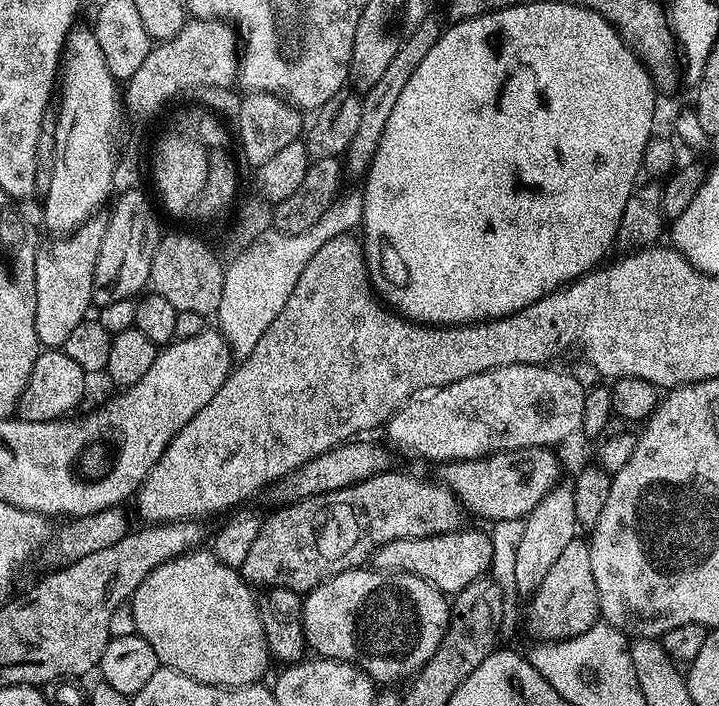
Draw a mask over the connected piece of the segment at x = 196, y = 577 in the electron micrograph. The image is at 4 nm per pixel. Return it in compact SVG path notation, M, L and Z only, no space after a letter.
M204 551L187 552L158 566L148 575L146 582L136 588L130 601L136 632L154 646L154 654L158 654L163 667L172 668L203 684L243 688L246 684L263 681L270 653L262 630L257 597L252 597L253 589L237 569L220 561L214 551Z

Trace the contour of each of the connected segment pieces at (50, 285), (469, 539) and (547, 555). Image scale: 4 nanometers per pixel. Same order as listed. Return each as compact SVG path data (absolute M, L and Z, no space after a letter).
M97 214L92 216L77 232L73 232L71 236L67 238L57 239L57 244L52 244L48 248L48 256L44 253L44 250L37 251L36 254L36 333L40 339L41 345L48 350L60 350L63 349L66 338L70 338L71 332L77 328L89 315L88 308L93 307L92 303L92 287L94 286L94 266L98 262L98 250L102 250L102 238L106 238L106 230L108 229L109 217L104 214Z
M462 526L454 532L427 536L426 538L402 538L386 542L378 551L372 553L370 564L381 572L405 572L414 574L430 582L439 592L455 594L461 592L470 582L487 577L488 567L492 564L492 555L496 548L484 532L476 528Z
M565 482L557 483L552 491L548 492L538 506L523 521L524 533L520 536L520 542L516 548L516 562L510 566L512 581L515 590L521 592L524 598L531 598L542 586L542 578L558 558L562 558L562 550L570 546L570 542L578 539L578 525L576 522L576 510L574 506L573 485Z

